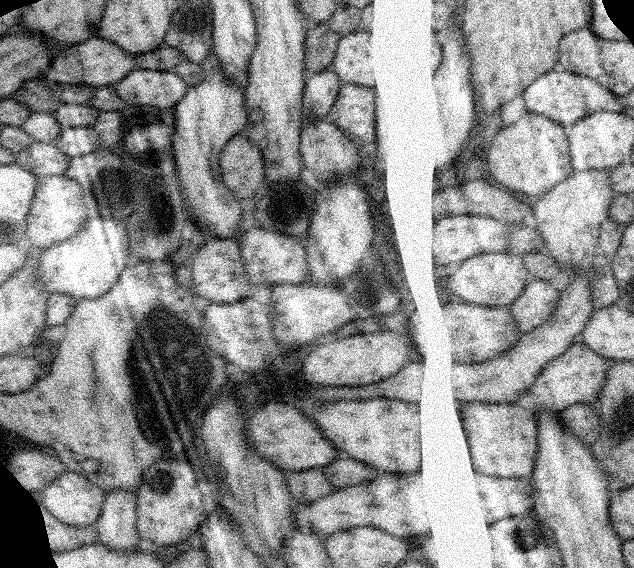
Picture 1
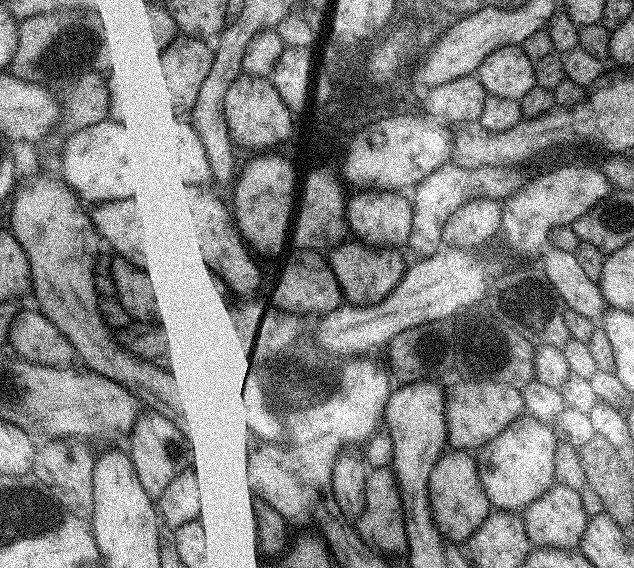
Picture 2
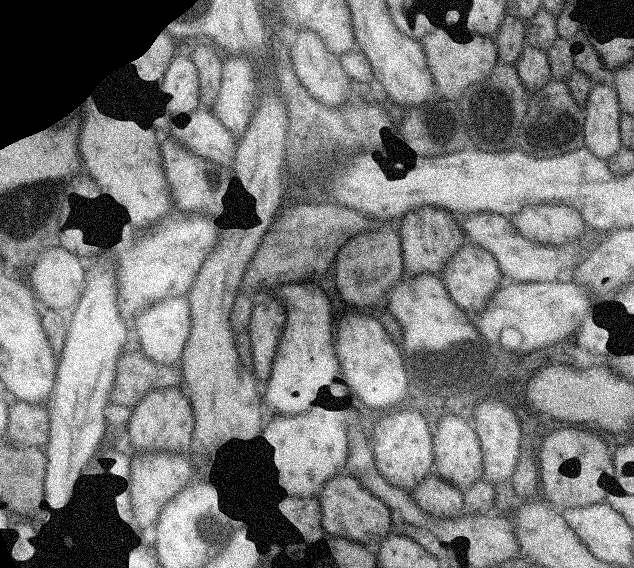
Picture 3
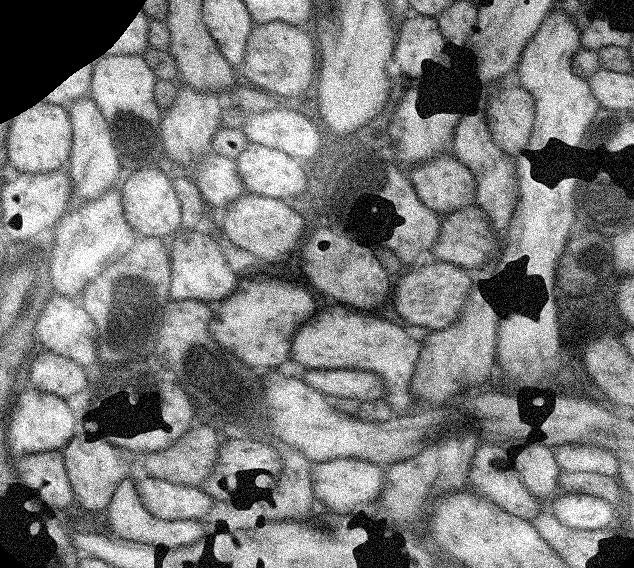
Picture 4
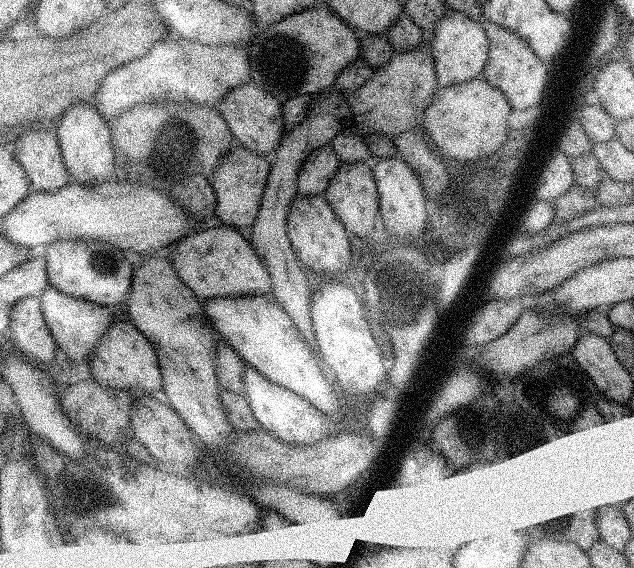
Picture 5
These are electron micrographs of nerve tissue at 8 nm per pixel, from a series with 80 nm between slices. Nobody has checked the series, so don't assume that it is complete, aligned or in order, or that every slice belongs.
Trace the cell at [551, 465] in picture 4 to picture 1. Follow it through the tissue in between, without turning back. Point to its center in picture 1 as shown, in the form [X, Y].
[118, 528]

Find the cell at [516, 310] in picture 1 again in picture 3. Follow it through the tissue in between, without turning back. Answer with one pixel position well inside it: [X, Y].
[436, 499]

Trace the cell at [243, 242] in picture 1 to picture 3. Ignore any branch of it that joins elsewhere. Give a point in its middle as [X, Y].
[470, 276]

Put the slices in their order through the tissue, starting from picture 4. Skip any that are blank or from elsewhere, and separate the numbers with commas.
4, 3, 2, 5, 1

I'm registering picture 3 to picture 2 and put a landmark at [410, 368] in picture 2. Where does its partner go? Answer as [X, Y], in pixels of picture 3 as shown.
[426, 122]

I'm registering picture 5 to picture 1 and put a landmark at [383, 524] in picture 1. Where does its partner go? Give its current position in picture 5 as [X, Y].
[153, 338]

